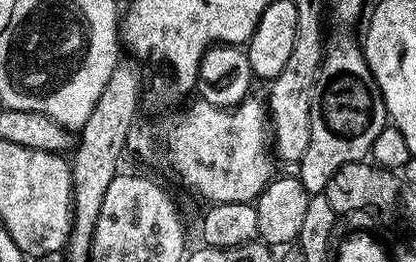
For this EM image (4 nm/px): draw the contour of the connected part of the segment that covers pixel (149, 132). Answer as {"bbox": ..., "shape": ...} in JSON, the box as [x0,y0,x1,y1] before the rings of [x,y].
{"bbox":[127,95,274,203],"shape":[[[255,95],[244,98],[232,109],[215,109],[210,103],[199,99],[193,105],[185,107],[181,113],[172,113],[169,117],[160,117],[156,124],[132,126],[128,136],[127,152],[140,161],[153,165],[156,169],[165,169],[168,173],[180,177],[180,181],[192,193],[205,197],[208,203],[255,202],[260,192],[268,186],[274,176],[272,161],[274,153],[270,148],[270,118],[263,100]]]}

